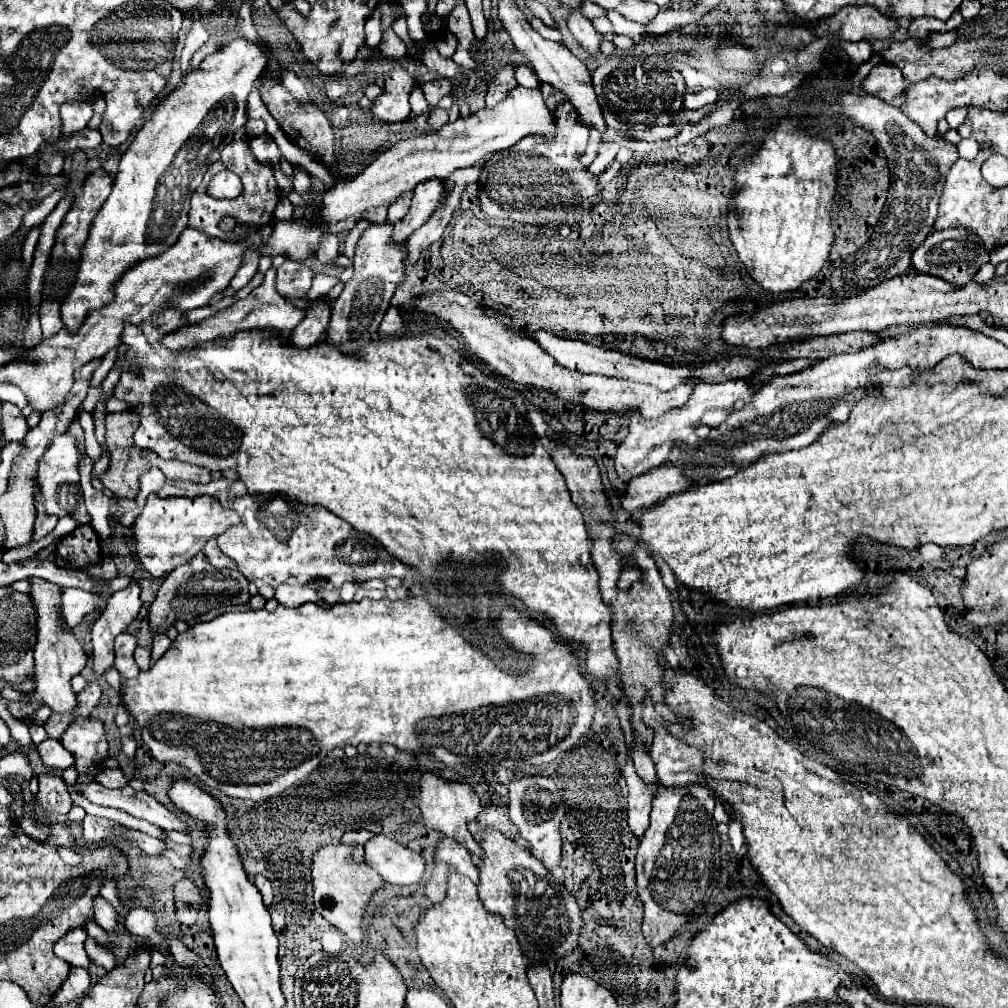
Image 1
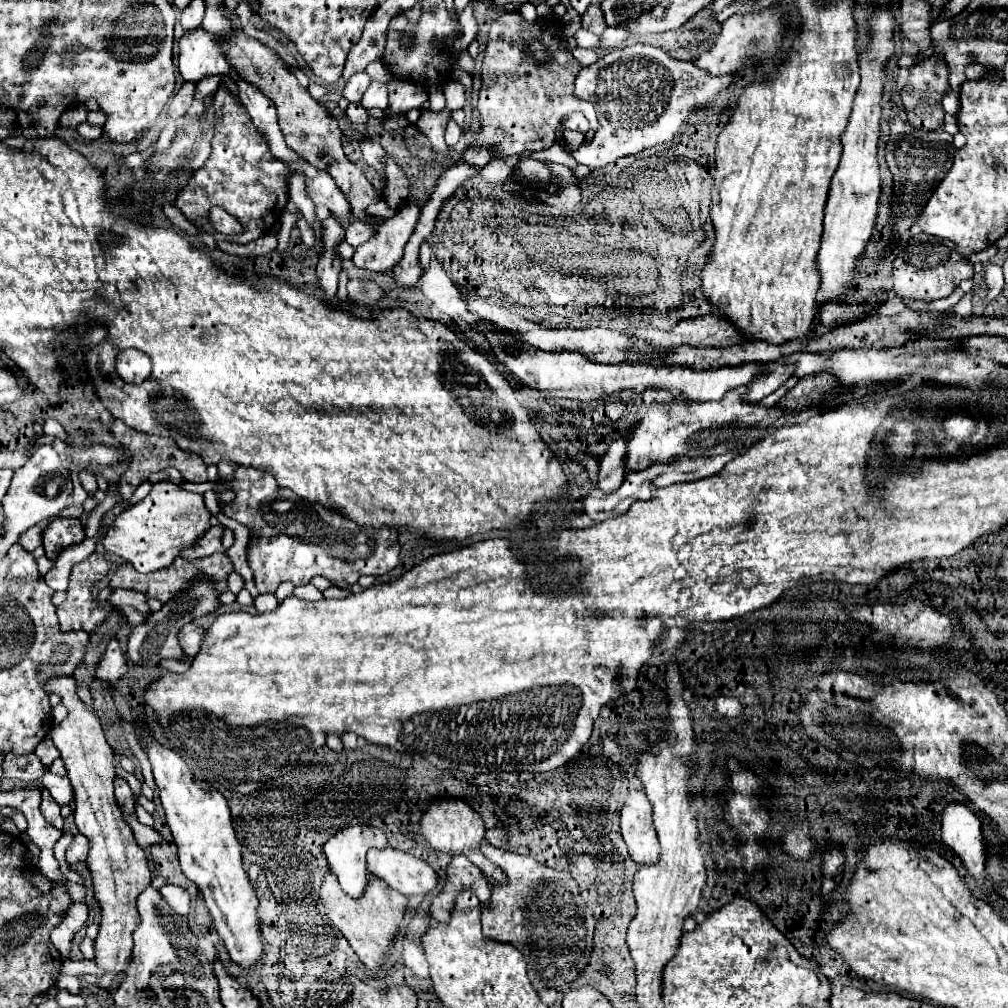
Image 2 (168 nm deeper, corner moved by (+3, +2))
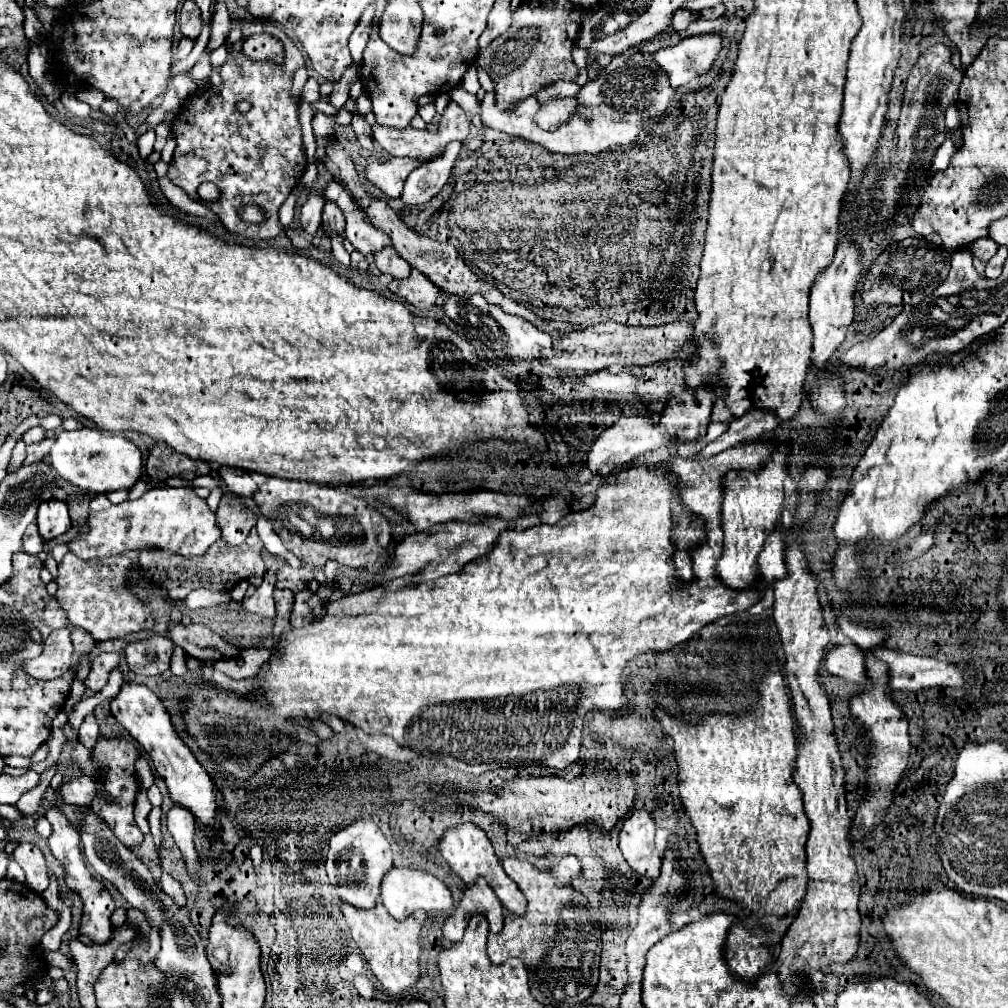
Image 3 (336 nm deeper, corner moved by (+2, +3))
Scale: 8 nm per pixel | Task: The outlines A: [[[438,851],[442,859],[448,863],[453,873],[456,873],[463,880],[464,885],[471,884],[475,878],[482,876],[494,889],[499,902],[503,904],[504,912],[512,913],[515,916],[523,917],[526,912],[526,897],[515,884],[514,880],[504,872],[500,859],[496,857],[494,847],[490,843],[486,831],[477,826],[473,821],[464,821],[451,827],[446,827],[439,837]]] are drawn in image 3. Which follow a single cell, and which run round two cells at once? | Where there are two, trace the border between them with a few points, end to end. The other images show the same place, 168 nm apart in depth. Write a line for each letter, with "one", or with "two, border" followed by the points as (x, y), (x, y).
A: one

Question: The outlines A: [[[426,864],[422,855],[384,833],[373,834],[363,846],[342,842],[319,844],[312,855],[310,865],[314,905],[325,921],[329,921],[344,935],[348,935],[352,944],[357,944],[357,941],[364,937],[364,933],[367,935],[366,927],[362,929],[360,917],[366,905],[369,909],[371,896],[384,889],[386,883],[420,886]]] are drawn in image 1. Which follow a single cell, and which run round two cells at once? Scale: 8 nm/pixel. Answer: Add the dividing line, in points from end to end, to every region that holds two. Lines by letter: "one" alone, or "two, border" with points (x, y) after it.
A: two, border (363, 845), (363, 859), (386, 882)

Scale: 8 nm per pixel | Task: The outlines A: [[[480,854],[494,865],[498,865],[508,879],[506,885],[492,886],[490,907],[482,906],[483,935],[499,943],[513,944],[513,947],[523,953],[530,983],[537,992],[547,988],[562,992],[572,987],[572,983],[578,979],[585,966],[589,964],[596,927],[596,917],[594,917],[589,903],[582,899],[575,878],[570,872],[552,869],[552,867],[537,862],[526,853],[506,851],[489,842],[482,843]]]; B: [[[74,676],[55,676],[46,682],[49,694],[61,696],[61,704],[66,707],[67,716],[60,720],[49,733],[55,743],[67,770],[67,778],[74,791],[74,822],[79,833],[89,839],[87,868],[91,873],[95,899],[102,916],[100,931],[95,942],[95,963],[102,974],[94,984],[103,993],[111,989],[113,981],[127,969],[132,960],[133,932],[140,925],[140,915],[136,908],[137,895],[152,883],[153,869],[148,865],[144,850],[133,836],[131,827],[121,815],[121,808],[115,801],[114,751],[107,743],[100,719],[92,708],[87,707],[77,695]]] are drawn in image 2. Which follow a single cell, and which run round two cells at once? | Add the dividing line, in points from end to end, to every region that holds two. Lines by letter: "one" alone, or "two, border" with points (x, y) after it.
A: one
B: one

